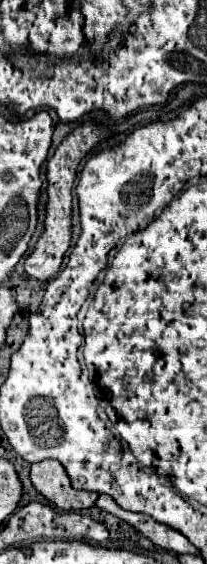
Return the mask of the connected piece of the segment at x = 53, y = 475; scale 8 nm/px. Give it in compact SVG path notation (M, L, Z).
M39 461L31 465L33 487L53 505L63 511L89 509L97 501L97 493L75 491L69 483L69 477L59 461Z

